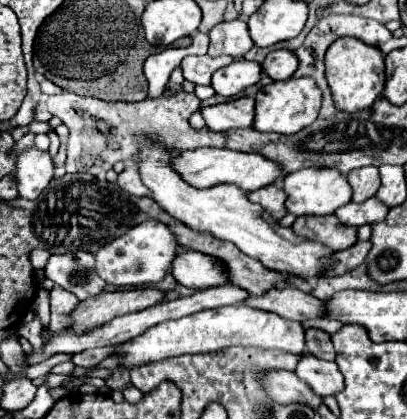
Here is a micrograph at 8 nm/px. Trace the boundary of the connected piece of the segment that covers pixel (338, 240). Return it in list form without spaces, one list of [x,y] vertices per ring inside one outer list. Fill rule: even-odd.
[[[335,215],[297,217],[297,221],[293,223],[293,231],[301,237],[325,243],[333,251],[343,251],[357,241],[357,229],[343,225]]]

